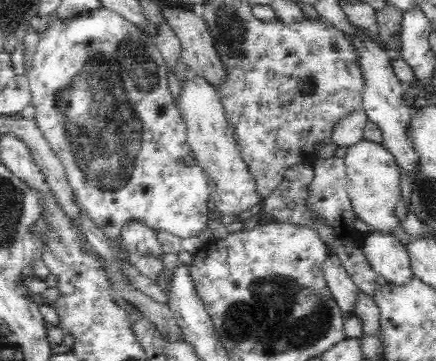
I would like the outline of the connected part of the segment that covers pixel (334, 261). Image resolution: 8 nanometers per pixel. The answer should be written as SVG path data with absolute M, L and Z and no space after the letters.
M335 253L328 254L324 260L322 270L328 288L332 291L338 306L343 312L352 312L352 304L354 304L354 298L356 298L354 290L357 286L353 283L344 265L342 265L340 258Z

